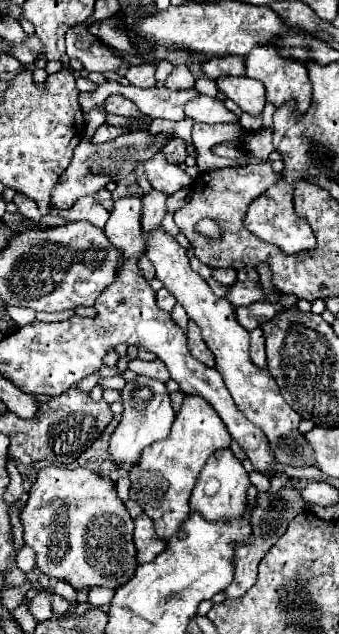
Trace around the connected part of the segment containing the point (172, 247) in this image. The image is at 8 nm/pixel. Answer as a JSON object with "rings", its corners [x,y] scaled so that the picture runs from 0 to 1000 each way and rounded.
{"rings":[[[475,356],[463,363],[440,363],[434,369],[434,391],[428,404],[457,420],[463,438],[487,448],[487,454],[522,470],[522,476],[546,486],[552,498],[587,514],[599,536],[611,539],[617,552],[634,558],[640,584],[658,590],[664,606],[699,637],[699,644],[752,669],[764,672],[782,688],[794,691],[794,703],[805,719],[829,735],[923,735],[923,713],[912,710],[912,697],[882,681],[888,653],[876,653],[823,621],[817,603],[788,584],[758,580],[735,565],[735,524],[705,514],[687,495],[687,479],[664,470],[640,470],[617,448],[558,423],[558,410],[546,404],[546,391],[522,385],[510,372],[499,372]]]}

